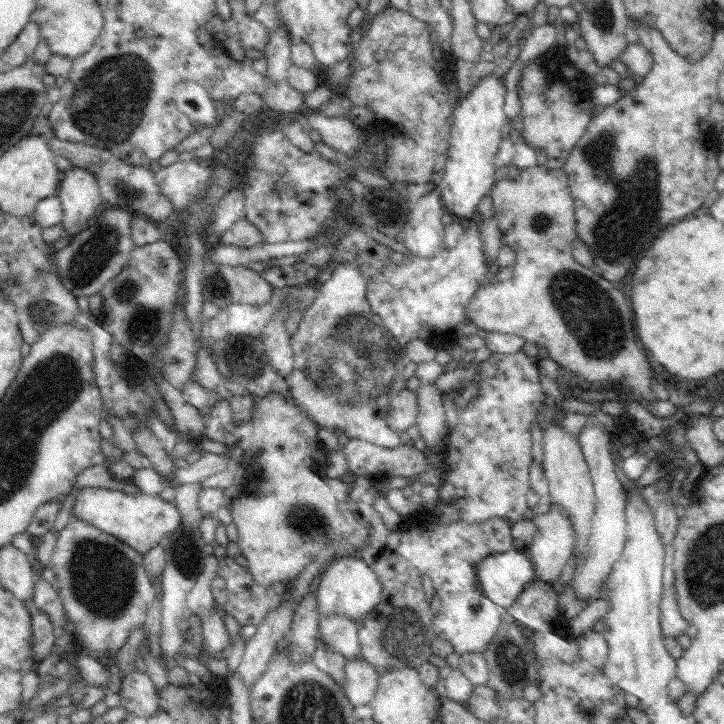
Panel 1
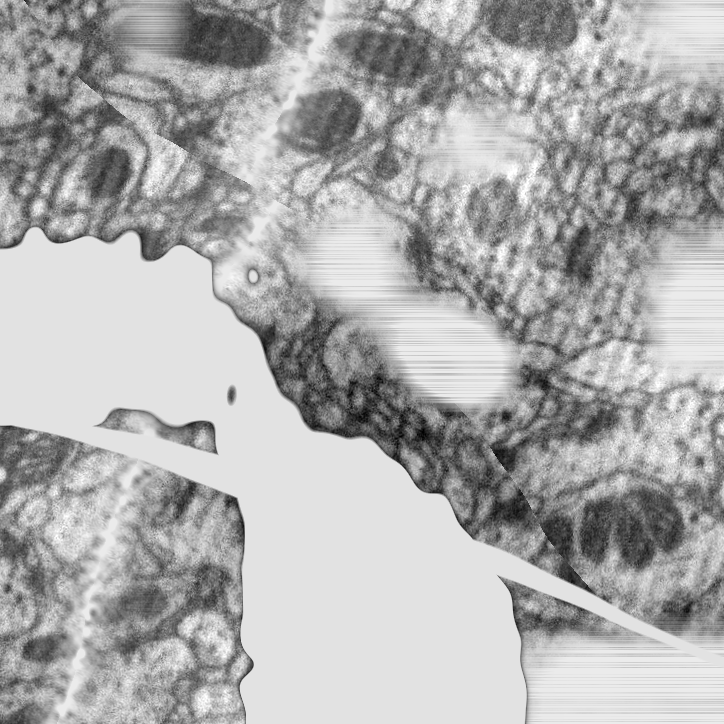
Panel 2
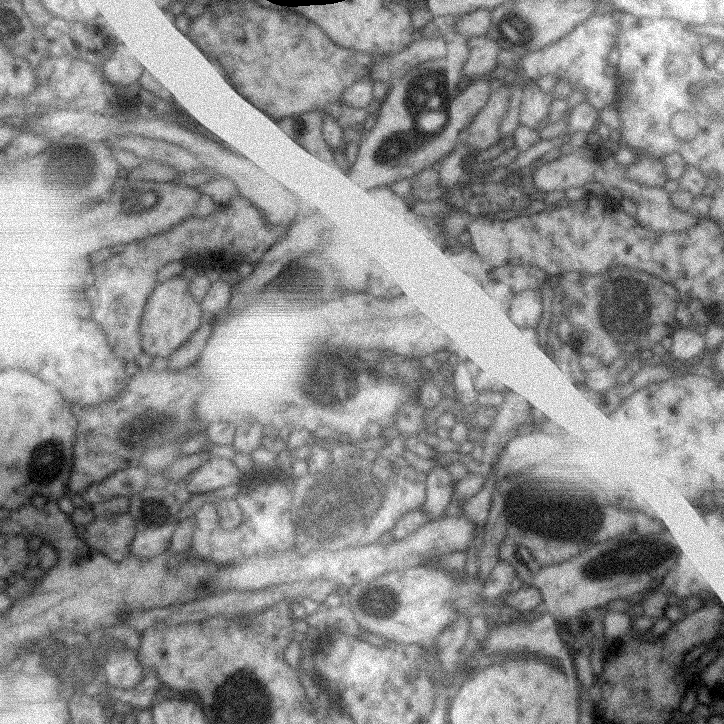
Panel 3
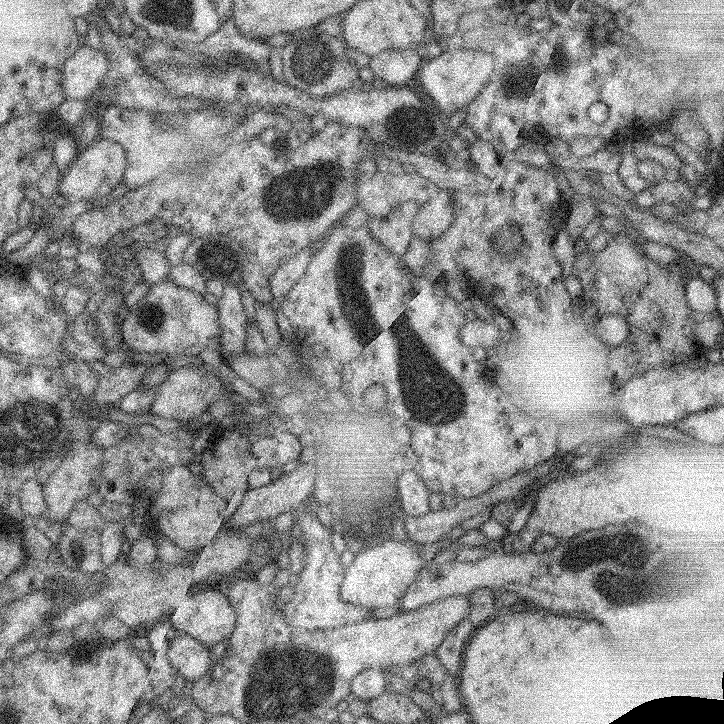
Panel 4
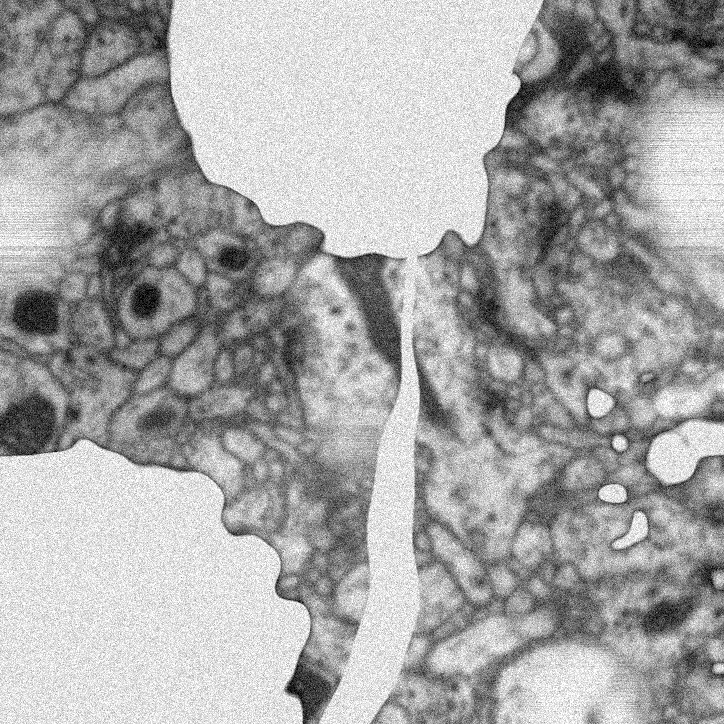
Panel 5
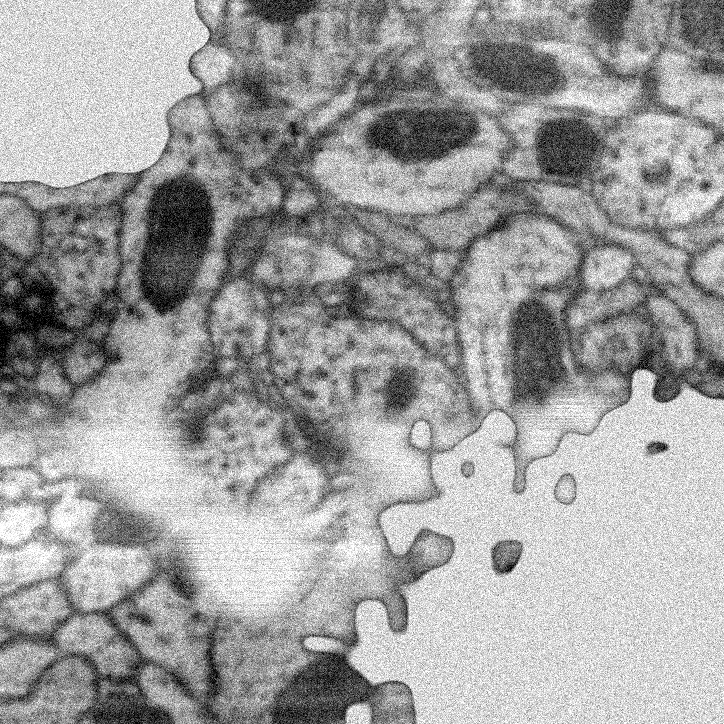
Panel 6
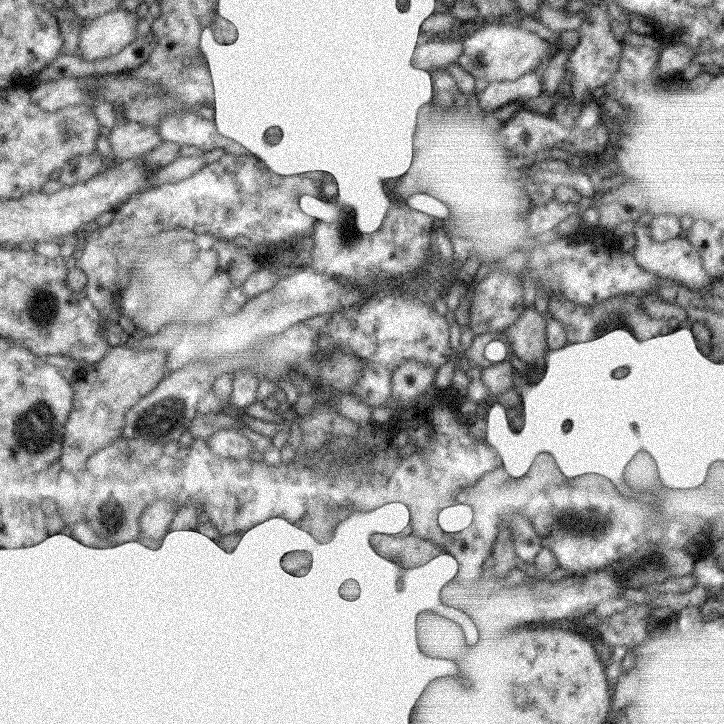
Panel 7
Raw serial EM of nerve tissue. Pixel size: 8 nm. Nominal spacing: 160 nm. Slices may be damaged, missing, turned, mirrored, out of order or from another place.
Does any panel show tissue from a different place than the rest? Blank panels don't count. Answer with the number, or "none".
6

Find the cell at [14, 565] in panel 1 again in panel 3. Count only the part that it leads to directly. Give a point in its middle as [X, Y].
[125, 67]

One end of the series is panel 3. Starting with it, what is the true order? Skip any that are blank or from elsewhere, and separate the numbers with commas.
3, 7, 5, 4, 2, 1

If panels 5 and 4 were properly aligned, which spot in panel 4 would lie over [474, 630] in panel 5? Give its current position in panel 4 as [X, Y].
[445, 601]

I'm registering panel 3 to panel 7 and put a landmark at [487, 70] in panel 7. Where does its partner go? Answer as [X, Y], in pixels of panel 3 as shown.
[501, 40]

